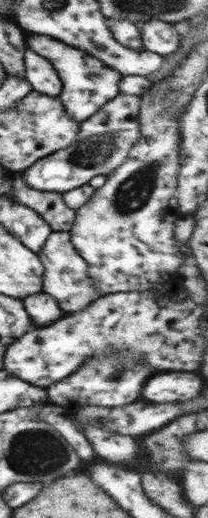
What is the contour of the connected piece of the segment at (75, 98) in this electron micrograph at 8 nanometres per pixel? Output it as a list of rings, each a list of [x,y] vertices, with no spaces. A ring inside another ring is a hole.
[[[33,33],[26,35],[26,41],[31,51],[46,57],[54,65],[62,81],[59,100],[62,101],[66,112],[79,123],[97,113],[99,108],[112,101],[124,88],[124,78],[116,69],[105,65],[100,59],[87,55],[82,49],[67,45],[51,36]]]

